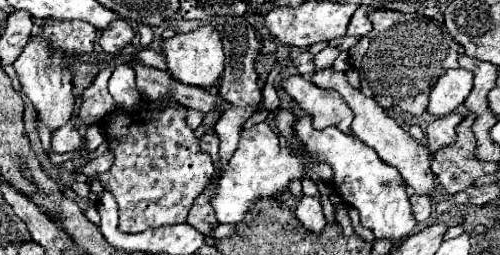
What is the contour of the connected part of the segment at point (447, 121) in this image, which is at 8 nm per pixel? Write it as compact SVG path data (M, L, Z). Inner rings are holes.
M452 112L448 116L442 116L438 120L434 120L428 128L426 128L426 138L428 138L428 148L430 152L436 152L442 146L448 146L450 142L454 142L454 128L464 120L464 116L460 112Z

